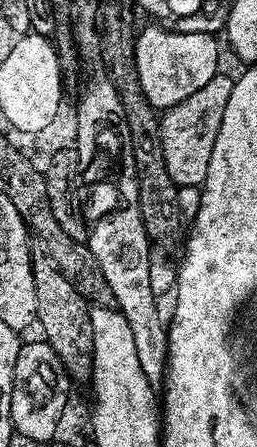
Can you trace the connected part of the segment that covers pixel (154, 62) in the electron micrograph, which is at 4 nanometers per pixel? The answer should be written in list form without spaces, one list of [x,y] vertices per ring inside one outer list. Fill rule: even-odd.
[[[144,28],[138,32],[136,42],[136,67],[140,70],[140,81],[146,98],[157,110],[178,106],[194,90],[202,90],[210,78],[220,71],[220,48],[216,36],[210,34],[186,34],[164,28]]]

